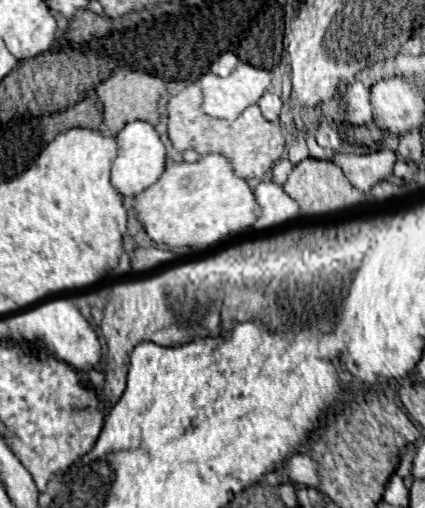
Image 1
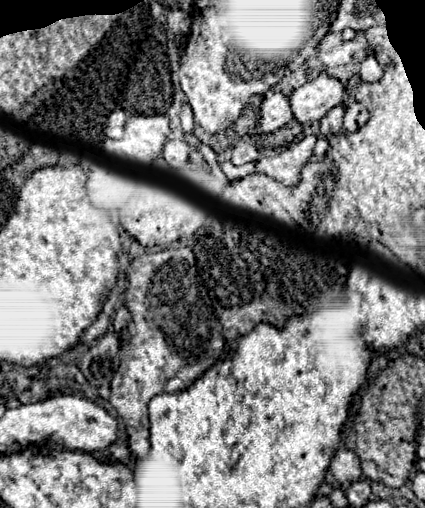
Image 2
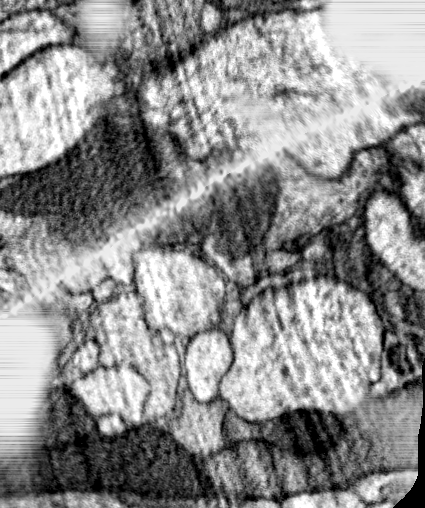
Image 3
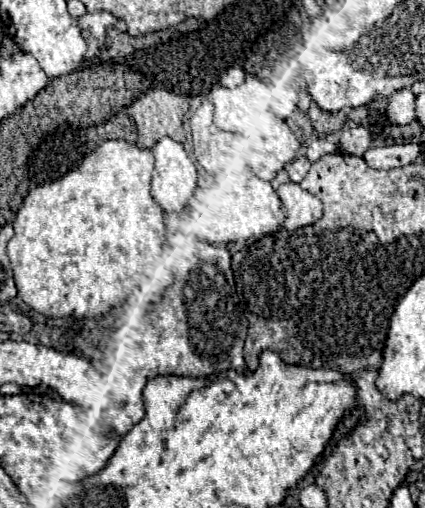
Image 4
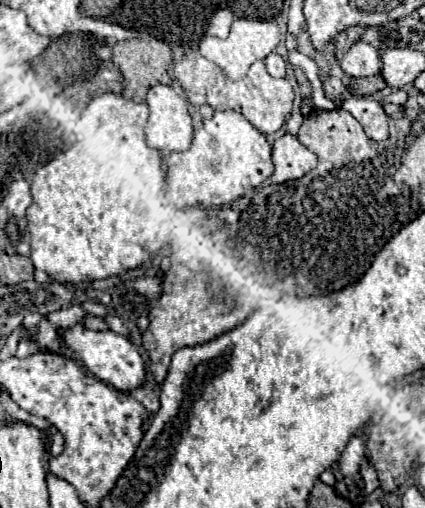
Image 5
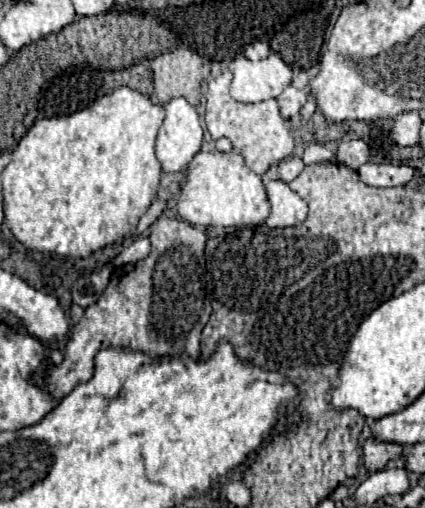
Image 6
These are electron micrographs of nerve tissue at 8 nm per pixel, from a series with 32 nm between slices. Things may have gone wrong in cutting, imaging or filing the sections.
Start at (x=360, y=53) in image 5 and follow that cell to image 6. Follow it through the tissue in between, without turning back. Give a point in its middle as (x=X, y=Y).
(x=408, y=127)

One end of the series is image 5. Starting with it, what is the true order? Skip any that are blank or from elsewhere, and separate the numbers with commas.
5, 2, 1, 3, 4, 6

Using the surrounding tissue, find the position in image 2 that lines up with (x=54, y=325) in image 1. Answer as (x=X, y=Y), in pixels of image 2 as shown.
(x=60, y=420)

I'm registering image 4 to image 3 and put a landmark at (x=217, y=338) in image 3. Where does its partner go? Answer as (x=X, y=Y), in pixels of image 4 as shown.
(x=172, y=201)

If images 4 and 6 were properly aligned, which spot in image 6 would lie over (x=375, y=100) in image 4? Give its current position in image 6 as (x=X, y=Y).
(x=380, y=117)

